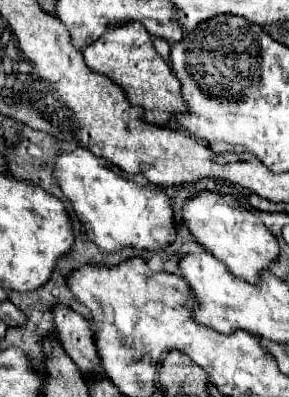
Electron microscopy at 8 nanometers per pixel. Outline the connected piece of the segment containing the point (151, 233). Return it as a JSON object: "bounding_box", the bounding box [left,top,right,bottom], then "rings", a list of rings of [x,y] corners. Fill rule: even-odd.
{"bounding_box":[54,147,176,251],"rings":[[[78,147],[56,155],[54,177],[64,197],[72,203],[88,239],[102,251],[118,251],[126,245],[156,251],[174,241],[176,223],[170,199],[162,187],[148,183],[142,175],[126,175],[106,159]]]}

